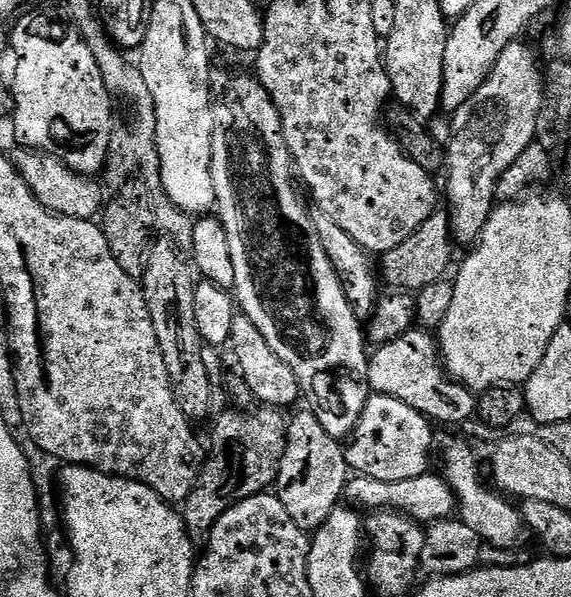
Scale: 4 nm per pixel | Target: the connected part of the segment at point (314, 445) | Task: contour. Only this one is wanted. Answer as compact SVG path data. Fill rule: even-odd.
M303 411L288 422L288 438L284 444L284 452L280 455L280 468L276 470L274 495L286 507L286 515L298 523L306 531L315 531L330 519L330 515L341 504L350 480L350 470L344 464L344 449L341 442L335 441L326 431L322 431L322 423L311 411Z

